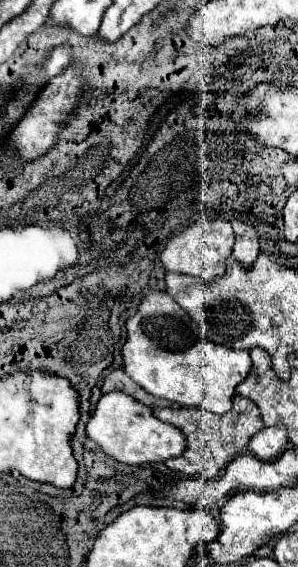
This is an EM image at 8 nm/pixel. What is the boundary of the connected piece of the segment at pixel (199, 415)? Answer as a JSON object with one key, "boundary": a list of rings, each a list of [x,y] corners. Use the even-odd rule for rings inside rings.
{"boundary":[[[192,406],[192,408],[154,408],[152,412],[158,420],[176,426],[186,436],[188,446],[186,446],[184,454],[166,460],[166,466],[170,470],[182,472],[186,476],[202,474],[206,478],[220,478],[224,474],[224,468],[228,466],[228,462],[232,458],[236,458],[238,454],[242,454],[246,450],[250,438],[264,428],[262,416],[258,410],[244,410],[244,412],[230,410],[228,414],[222,414],[222,416],[214,416],[196,406]]]}

